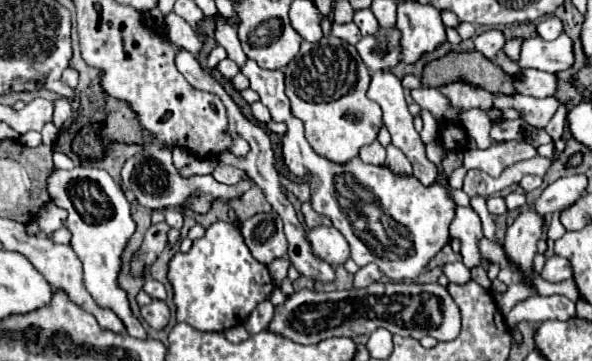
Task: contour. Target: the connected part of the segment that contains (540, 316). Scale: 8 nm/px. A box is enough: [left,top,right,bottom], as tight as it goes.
[507,296,575,324]

